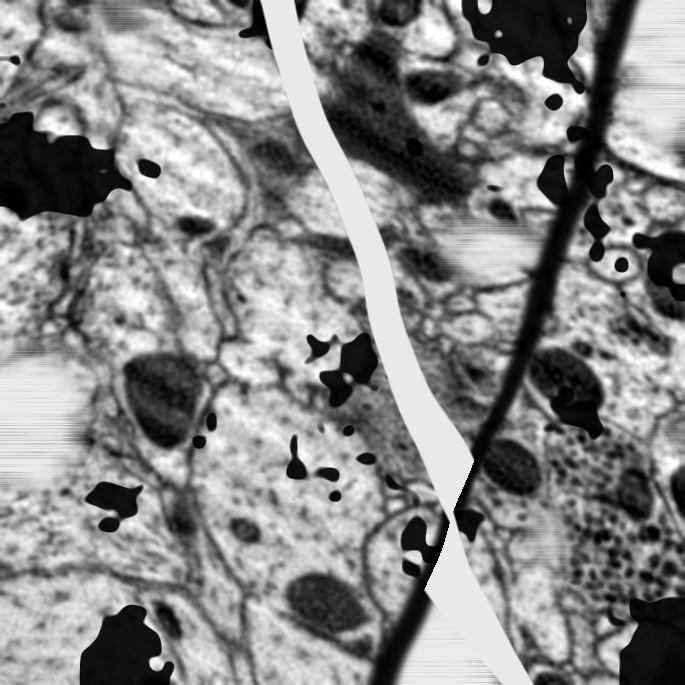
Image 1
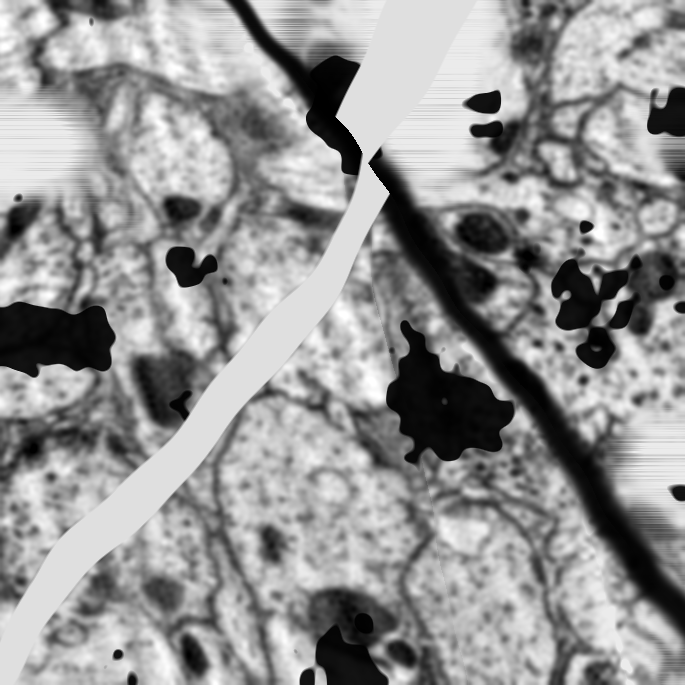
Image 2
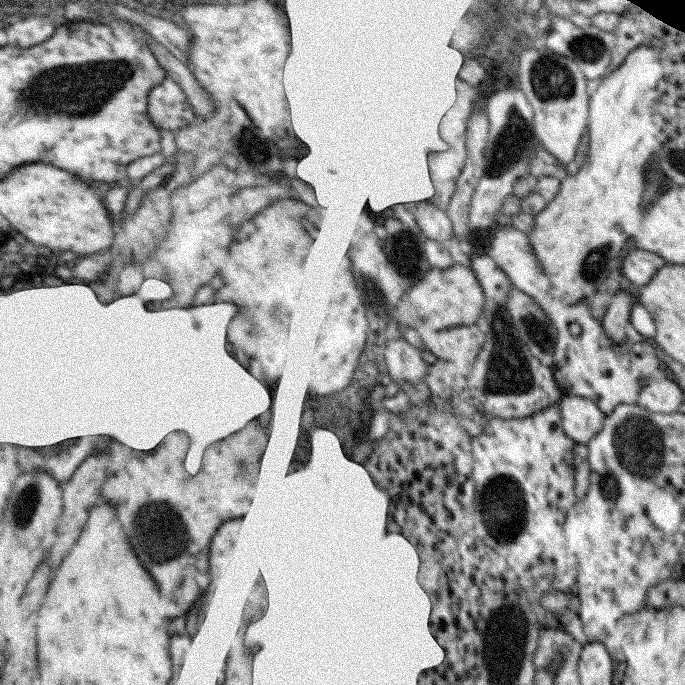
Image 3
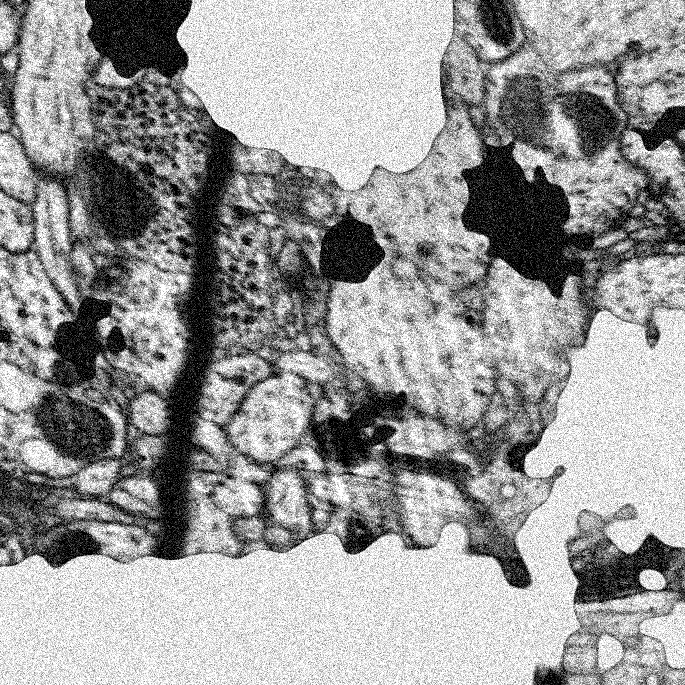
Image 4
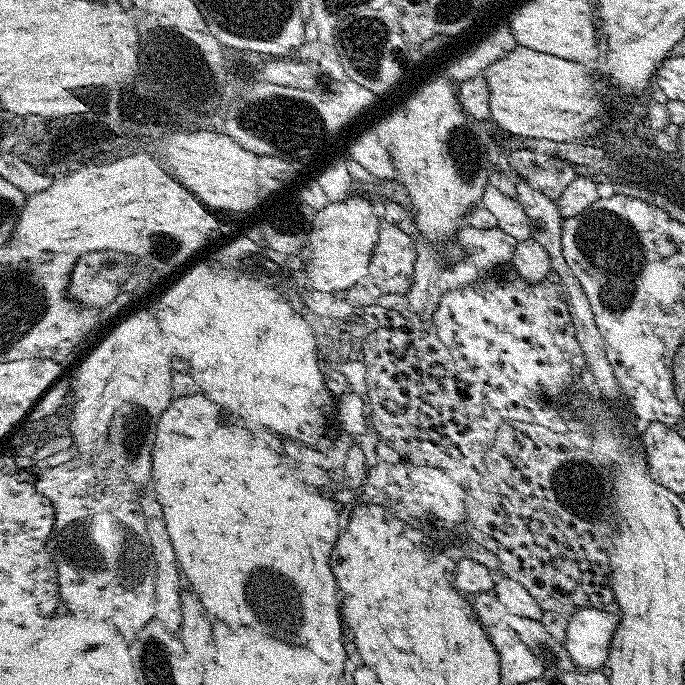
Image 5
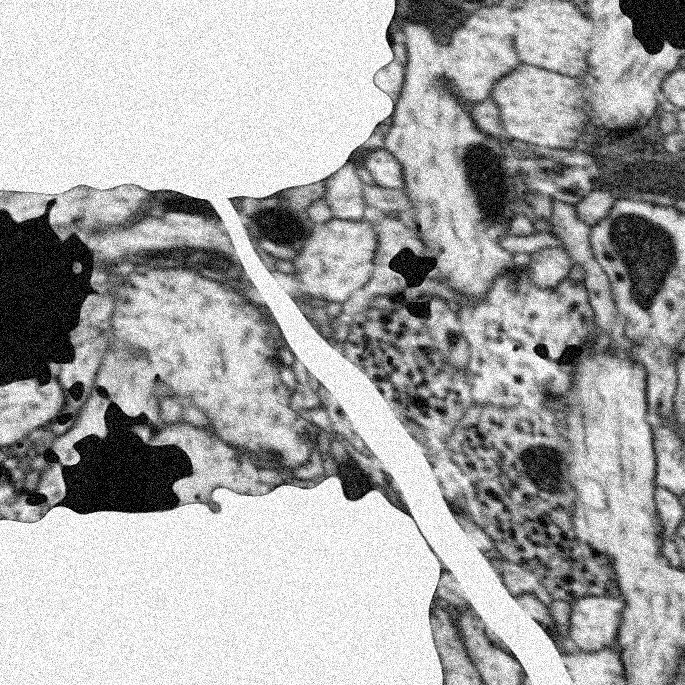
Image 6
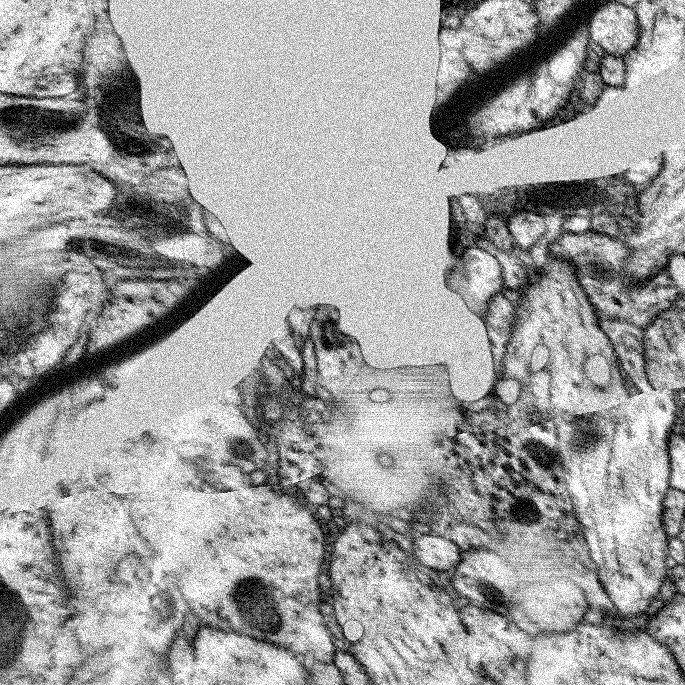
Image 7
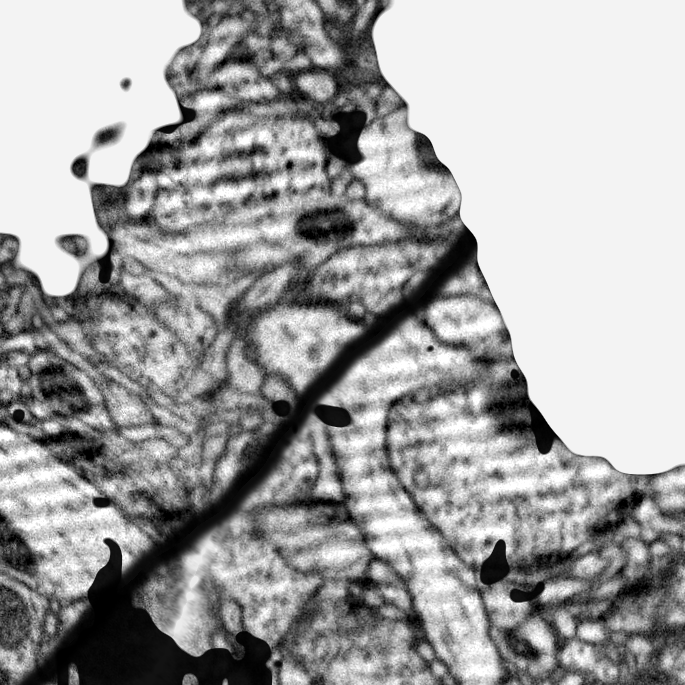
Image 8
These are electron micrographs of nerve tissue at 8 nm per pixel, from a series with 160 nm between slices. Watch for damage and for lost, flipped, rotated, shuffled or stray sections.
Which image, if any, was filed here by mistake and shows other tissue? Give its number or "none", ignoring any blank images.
8

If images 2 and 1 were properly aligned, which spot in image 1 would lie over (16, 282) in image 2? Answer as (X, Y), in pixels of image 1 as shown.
(15, 286)

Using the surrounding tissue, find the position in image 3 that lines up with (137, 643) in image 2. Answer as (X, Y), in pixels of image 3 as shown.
(4, 452)

